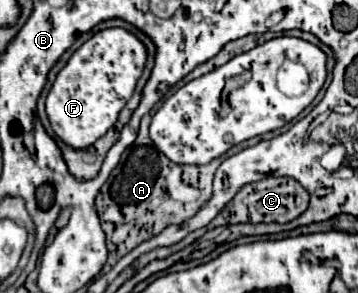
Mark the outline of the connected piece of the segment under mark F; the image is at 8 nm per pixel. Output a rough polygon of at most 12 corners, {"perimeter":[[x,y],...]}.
{"perimeter":[[123,28],[89,38],[47,96],[55,134],[87,148],[145,68]]}

